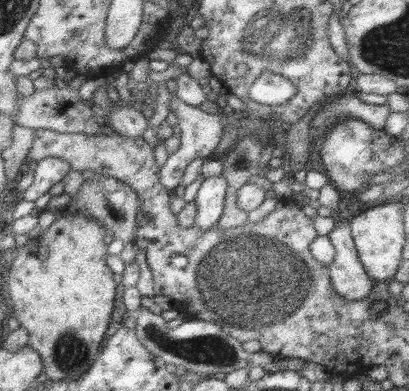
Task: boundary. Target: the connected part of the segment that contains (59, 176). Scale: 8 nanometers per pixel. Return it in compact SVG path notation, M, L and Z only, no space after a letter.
M48 156L40 160L34 172L34 180L26 191L16 191L17 201L33 202L47 194L54 184L61 182L72 166L66 160L59 157Z

